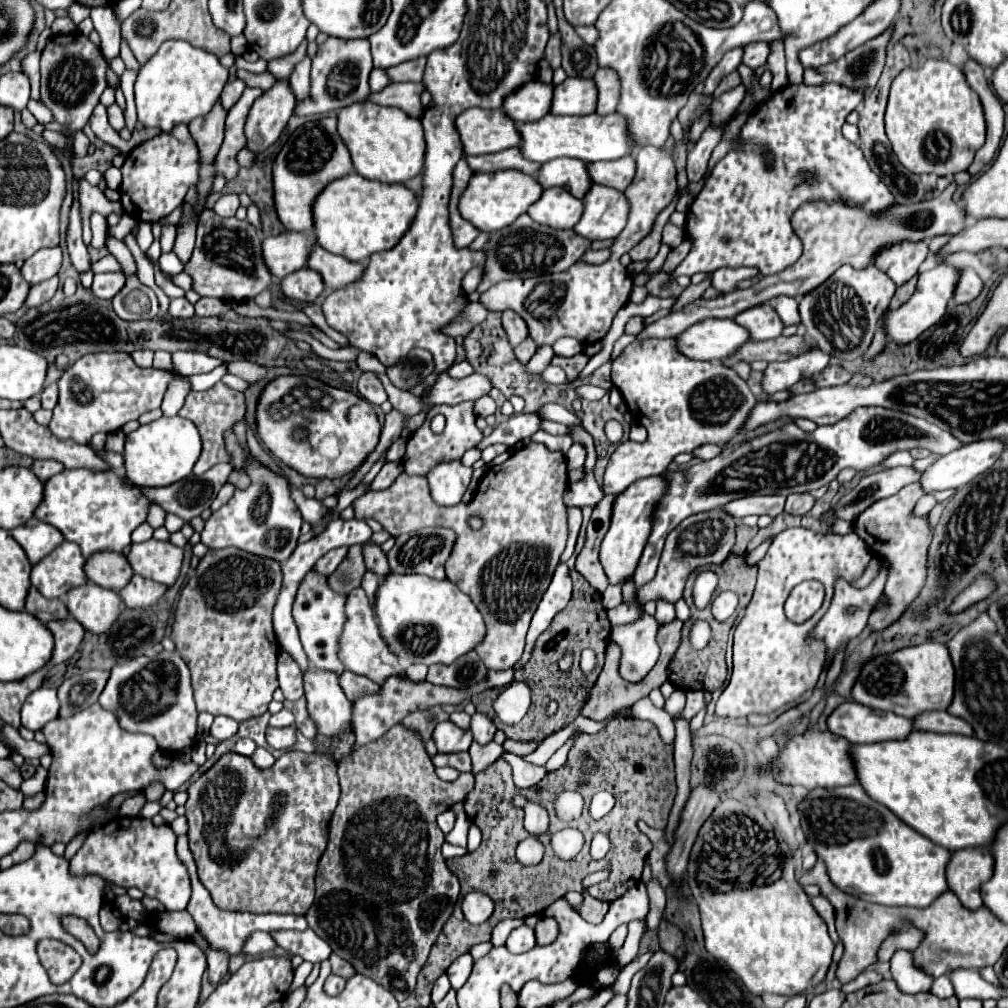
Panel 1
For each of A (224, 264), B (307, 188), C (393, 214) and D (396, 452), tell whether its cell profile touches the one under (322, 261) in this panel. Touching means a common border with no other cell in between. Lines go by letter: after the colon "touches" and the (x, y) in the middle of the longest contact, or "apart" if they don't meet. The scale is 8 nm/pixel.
A: apart
B: apart
C: touches (338, 255)
D: apart

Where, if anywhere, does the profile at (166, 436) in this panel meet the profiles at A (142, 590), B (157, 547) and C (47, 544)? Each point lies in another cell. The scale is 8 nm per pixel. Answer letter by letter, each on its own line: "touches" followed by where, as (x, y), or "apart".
A: apart
B: apart
C: apart

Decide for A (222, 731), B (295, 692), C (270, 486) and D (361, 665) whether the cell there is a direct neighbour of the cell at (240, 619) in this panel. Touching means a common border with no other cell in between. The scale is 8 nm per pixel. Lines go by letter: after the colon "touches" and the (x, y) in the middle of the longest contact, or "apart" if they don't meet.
A: touches (228, 716)
B: touches (276, 668)
C: touches (247, 551)
D: apart

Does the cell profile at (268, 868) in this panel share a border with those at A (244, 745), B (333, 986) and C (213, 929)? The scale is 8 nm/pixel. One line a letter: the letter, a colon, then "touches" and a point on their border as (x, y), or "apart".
A: touches (241, 754)
B: apart
C: touches (220, 907)

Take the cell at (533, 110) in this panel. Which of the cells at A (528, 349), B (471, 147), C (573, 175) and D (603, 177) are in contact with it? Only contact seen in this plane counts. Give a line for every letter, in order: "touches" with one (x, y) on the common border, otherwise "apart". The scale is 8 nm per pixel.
A: apart
B: touches (509, 117)
C: apart
D: apart

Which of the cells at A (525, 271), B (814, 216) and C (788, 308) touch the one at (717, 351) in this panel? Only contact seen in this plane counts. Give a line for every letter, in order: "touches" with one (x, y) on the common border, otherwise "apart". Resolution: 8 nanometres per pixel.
A: apart
B: touches (701, 320)
C: apart

